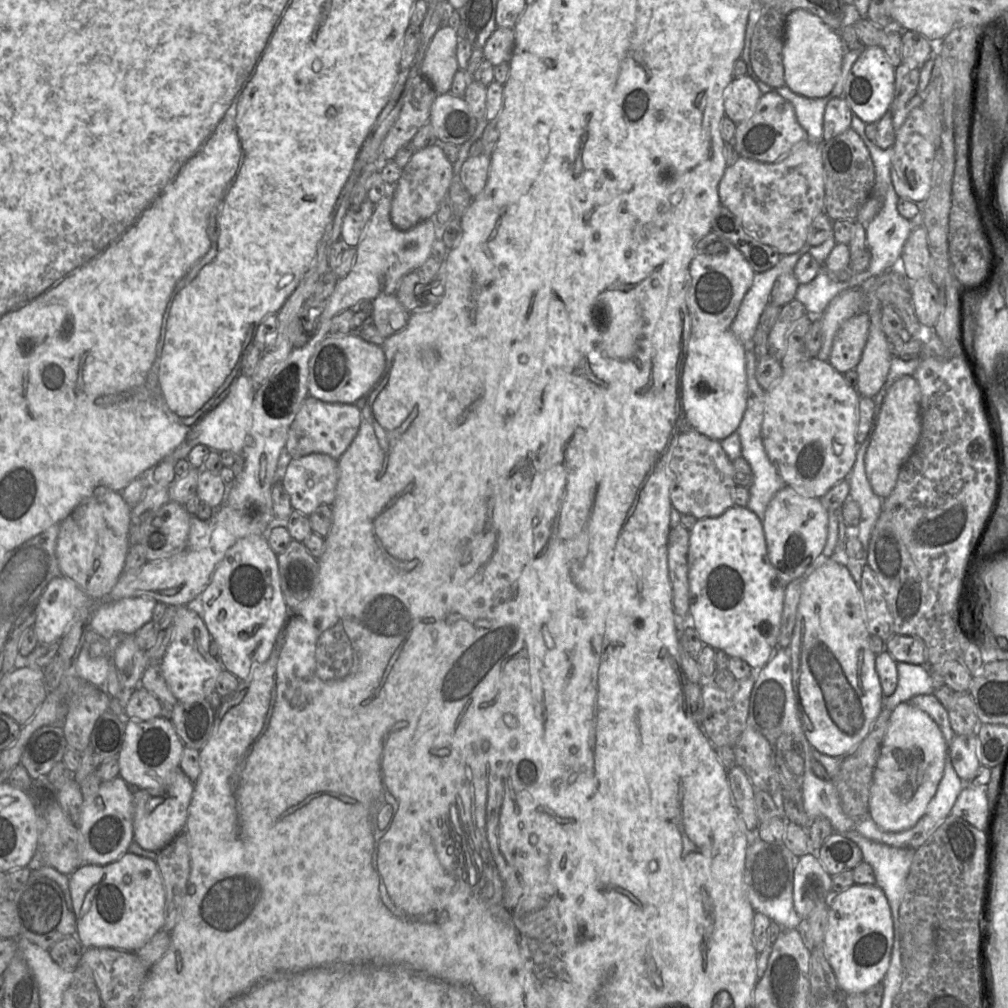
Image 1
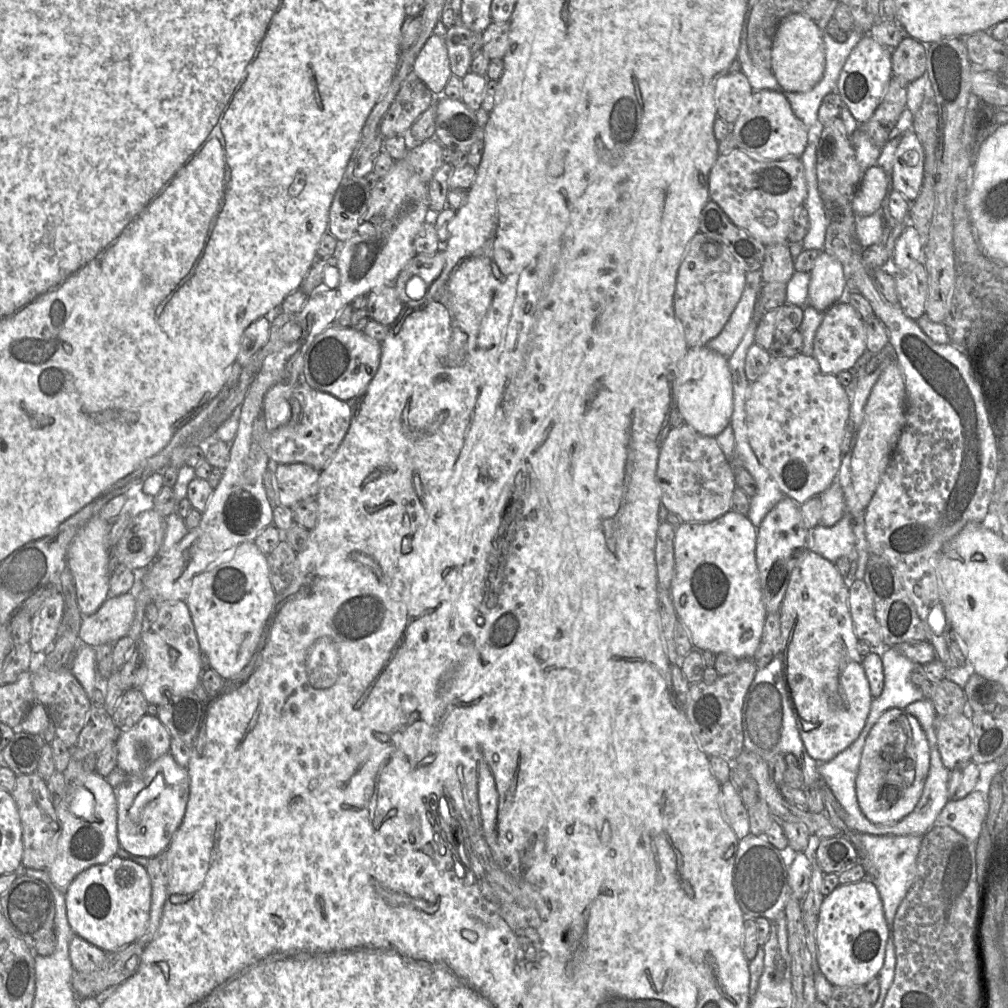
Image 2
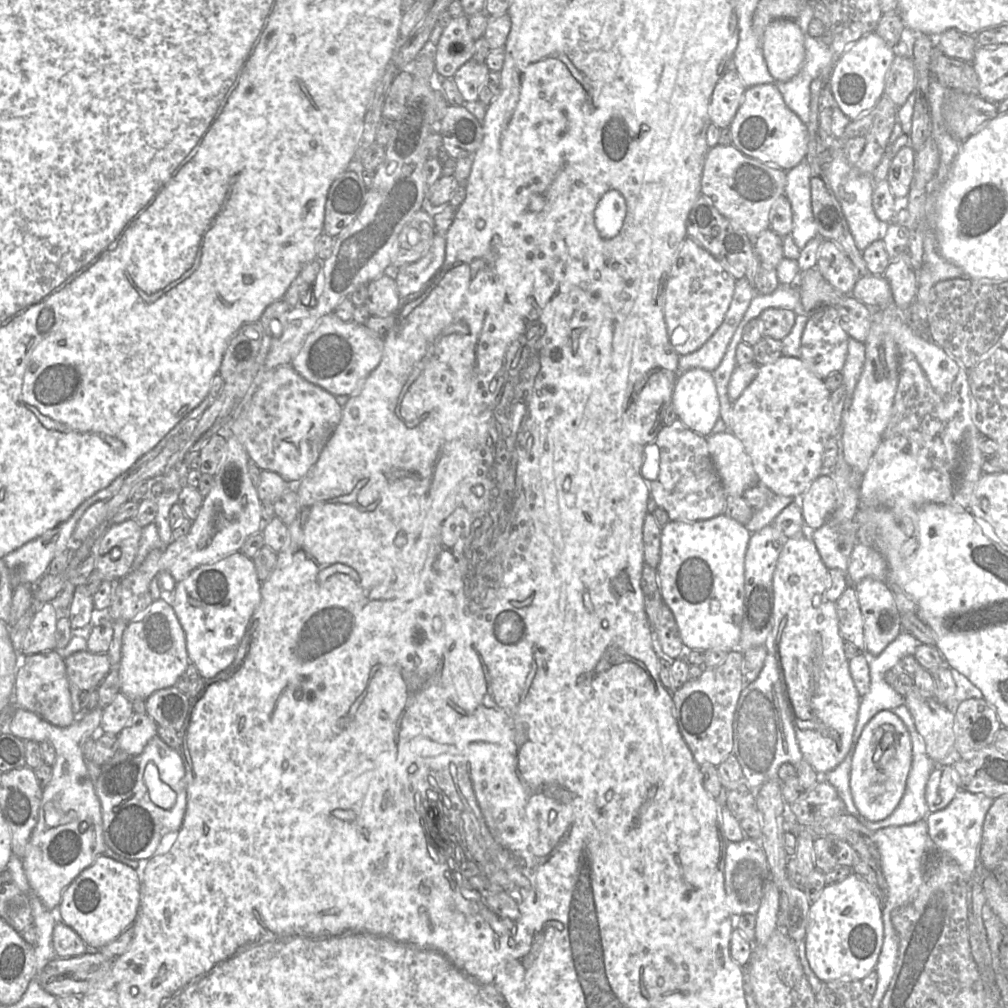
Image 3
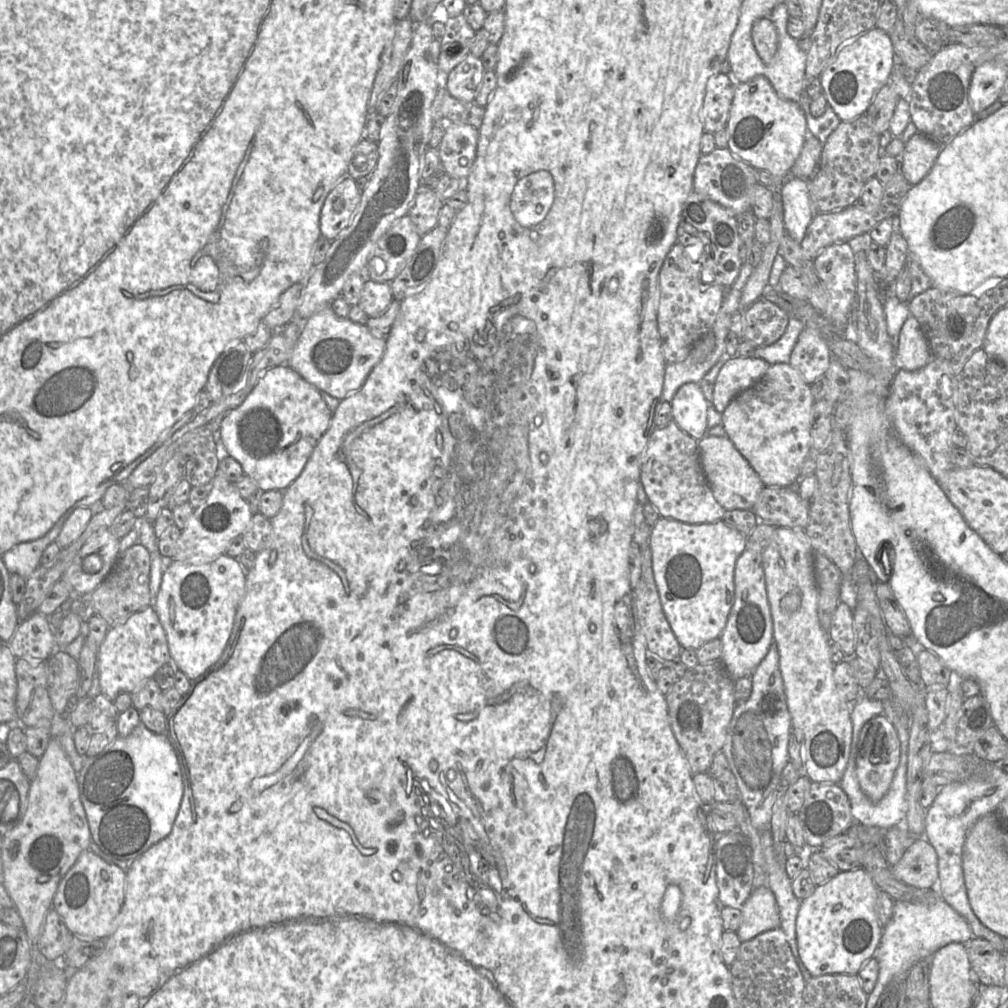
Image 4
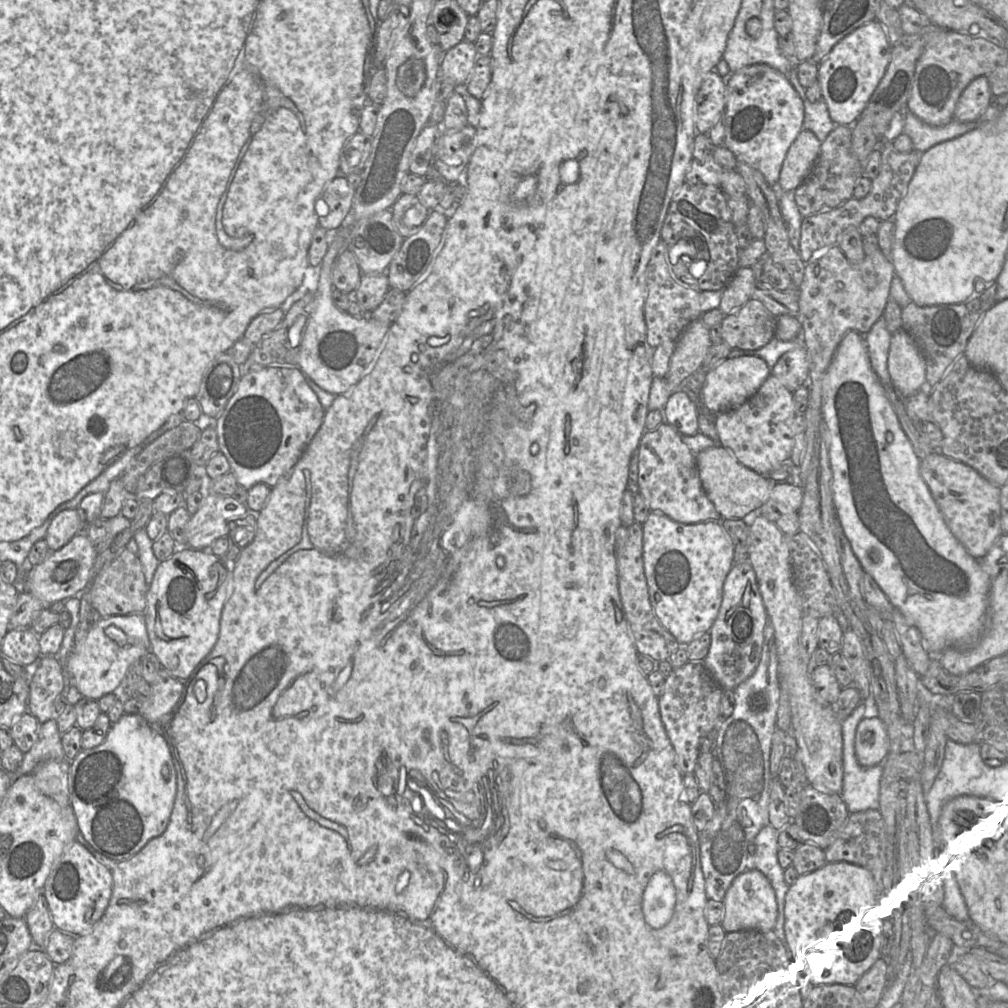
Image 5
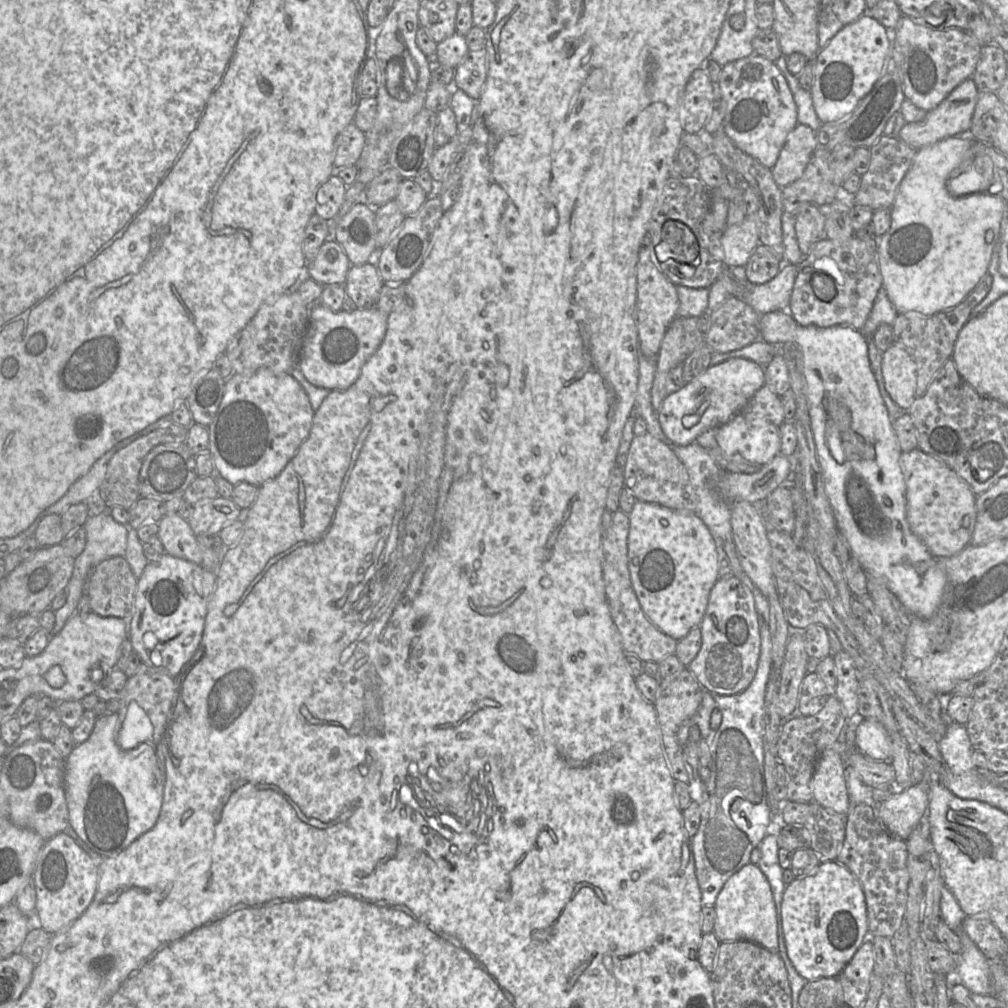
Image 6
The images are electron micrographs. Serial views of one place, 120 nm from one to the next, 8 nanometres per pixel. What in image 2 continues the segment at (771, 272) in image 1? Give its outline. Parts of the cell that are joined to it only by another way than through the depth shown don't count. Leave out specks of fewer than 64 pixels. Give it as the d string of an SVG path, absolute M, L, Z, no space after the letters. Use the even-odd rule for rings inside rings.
M761 270L746 274L742 295L721 332L706 346L729 357L739 345L754 314L755 303L763 285Z

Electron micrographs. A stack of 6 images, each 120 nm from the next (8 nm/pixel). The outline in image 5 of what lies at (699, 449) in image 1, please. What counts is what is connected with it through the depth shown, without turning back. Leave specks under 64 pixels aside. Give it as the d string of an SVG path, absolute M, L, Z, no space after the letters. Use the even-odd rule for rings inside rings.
M662 423L654 430L645 431L638 446L638 487L651 511L670 519L693 524L720 521L721 516L707 497L697 469L696 456L683 437L670 424Z

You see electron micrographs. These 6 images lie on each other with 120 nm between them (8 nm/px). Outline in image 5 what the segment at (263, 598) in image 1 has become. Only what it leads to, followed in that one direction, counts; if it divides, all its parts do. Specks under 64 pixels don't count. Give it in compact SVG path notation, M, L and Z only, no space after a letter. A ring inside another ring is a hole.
M188 546L178 547L167 560L160 562L147 591L147 605L143 612L151 644L151 652L157 657L160 668L171 676L185 681L196 666L215 646L222 610L231 591L235 564L224 562L209 550L195 550Z

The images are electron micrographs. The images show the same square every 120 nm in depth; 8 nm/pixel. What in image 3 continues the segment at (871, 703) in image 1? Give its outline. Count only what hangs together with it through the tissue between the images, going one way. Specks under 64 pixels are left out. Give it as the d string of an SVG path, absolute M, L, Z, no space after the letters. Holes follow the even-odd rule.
M808 533L788 538L779 555L773 575L774 626L765 647L777 658L803 759L819 775L824 775L837 767L850 751L861 697L855 688L849 660L844 652L845 641L839 631L836 603L826 596L831 586L830 570L824 565Z

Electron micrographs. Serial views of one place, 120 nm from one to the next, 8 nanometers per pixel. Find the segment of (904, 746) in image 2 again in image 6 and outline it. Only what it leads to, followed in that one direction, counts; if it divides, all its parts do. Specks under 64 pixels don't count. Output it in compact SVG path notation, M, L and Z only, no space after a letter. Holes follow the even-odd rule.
M865 718L856 728L855 746L874 761L891 758L890 740L884 727L875 720Z

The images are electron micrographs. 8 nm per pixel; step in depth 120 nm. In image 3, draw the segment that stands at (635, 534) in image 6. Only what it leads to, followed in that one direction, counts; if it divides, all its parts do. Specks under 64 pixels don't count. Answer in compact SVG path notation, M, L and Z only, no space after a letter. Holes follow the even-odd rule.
M725 514L716 516L712 519L700 521L670 520L668 523L661 527L660 561L655 570L658 578L662 600L674 616L680 638L685 648L703 650L717 648L724 651L738 650L738 644L741 634L741 623L744 613L744 561L750 537L751 533L748 531L745 525L740 524L739 522L733 520Z

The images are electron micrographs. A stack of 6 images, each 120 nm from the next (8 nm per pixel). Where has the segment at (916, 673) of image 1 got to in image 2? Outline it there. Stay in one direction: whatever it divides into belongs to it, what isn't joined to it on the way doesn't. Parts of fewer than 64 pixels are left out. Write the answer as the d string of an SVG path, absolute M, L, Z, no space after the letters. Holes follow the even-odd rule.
M897 647L887 648L882 654L884 687L881 695L873 698L869 715L862 732L867 732L864 742L881 715L891 709L904 709L924 698L923 692L910 679L912 672L921 667L905 657Z

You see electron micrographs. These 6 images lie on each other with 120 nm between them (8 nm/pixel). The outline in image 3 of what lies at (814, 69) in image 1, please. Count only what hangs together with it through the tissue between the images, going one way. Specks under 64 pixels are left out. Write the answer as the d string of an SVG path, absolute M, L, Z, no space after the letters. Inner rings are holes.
M793 19L774 20L765 28L761 49L768 71L775 81L788 81L802 69L805 34Z

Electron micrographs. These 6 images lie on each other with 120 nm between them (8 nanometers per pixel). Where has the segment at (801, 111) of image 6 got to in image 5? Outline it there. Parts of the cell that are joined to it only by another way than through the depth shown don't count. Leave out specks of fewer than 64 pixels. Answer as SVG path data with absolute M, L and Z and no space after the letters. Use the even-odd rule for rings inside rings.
M792 69L786 76L804 103L803 128L812 131L822 143L835 127L835 123L830 118L826 102L823 99L817 102L809 101L805 88L799 82L796 69Z

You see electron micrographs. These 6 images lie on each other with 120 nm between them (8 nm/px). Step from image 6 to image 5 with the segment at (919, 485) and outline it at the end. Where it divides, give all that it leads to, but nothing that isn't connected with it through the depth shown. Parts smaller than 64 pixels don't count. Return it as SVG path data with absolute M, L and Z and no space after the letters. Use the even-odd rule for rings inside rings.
M941 453L922 457L920 474L953 535L974 558L986 556L1003 535L1000 487L989 482L969 465Z

